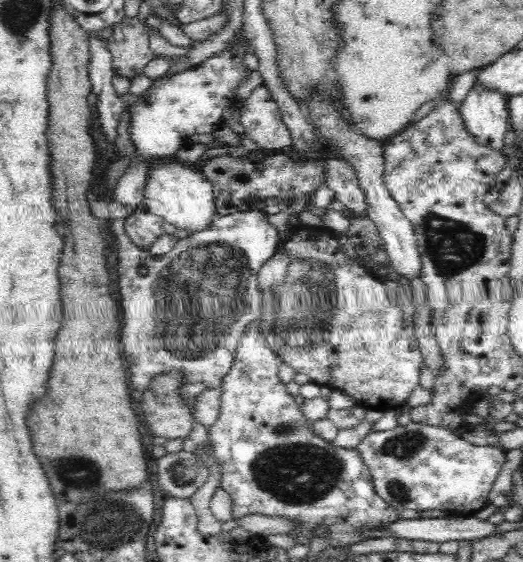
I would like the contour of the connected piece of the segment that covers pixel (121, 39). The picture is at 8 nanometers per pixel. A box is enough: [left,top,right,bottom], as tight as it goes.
[107,17,155,78]

